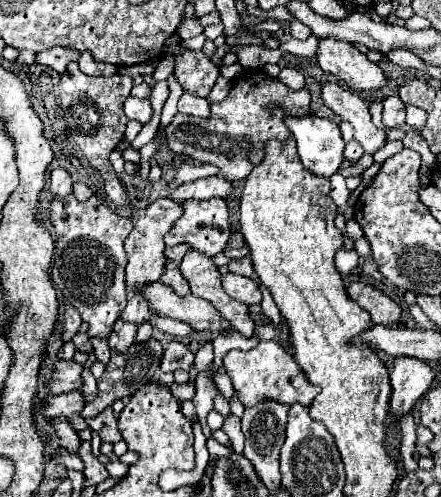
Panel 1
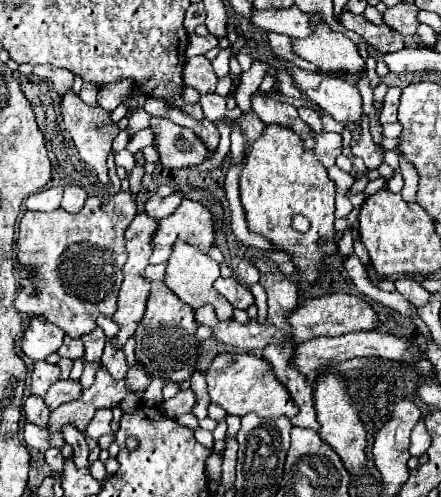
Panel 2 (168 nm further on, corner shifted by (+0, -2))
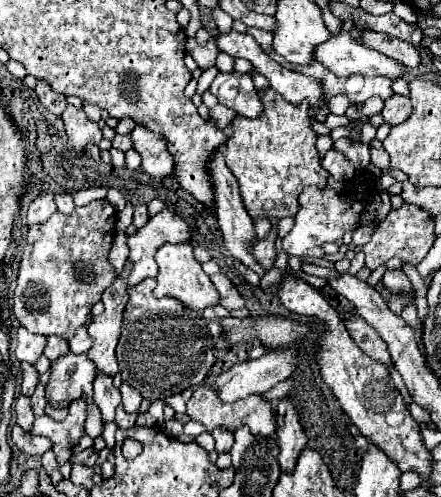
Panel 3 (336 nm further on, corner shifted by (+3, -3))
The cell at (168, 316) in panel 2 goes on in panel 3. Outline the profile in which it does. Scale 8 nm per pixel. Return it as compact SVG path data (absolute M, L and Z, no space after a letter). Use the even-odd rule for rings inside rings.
M146 278L128 290L130 300L124 310L122 336L116 348L122 380L128 382L132 388L136 388L144 398L152 402L202 384L202 380L206 380L208 370L214 364L214 338L206 328L206 320L192 318L190 310L184 304L178 304L178 300L174 298L154 298L152 294L154 288L156 288L156 278Z

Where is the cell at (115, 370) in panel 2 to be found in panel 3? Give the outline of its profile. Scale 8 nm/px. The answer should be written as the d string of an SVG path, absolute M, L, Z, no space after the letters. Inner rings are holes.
M98 372L94 380L94 404L100 408L104 422L114 420L114 410L120 404L120 390L104 372Z

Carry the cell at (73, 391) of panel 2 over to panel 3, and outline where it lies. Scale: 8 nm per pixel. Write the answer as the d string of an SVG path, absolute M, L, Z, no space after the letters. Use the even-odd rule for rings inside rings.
M38 384L36 392L32 394L32 408L34 408L34 414L36 414L36 416L42 416L46 404L48 404L48 400L46 400L46 394L44 394L44 386Z

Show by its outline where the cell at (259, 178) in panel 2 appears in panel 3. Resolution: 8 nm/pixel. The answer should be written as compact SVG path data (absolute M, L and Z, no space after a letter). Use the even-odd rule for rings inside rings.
M272 88L260 92L260 96L264 104L262 116L254 120L236 116L232 120L232 134L226 142L226 164L240 182L240 196L248 214L254 220L282 220L298 212L298 196L304 188L326 188L328 172L324 170L314 144L316 134L310 128L306 104L294 106Z

